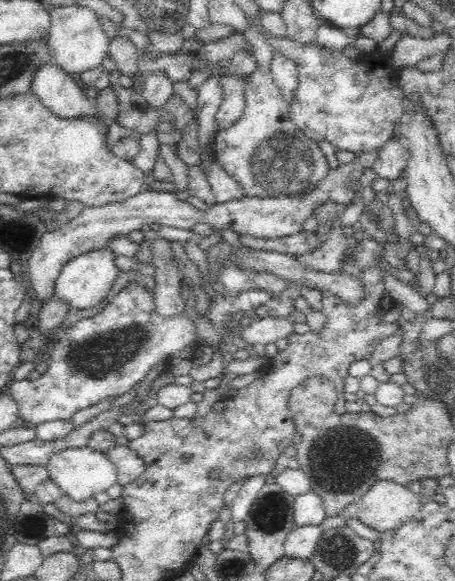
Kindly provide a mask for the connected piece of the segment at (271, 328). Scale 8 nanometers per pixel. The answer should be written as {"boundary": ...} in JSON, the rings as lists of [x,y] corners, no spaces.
{"boundary":[[[290,315],[288,317],[261,317],[259,321],[248,323],[244,329],[240,330],[241,337],[248,348],[252,345],[268,345],[278,339],[286,338],[290,335],[295,324]]]}

